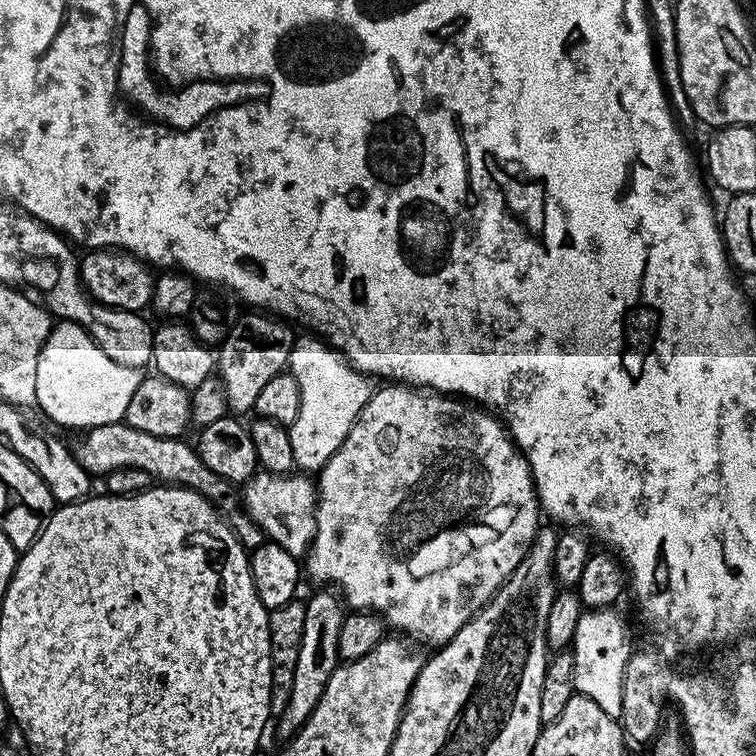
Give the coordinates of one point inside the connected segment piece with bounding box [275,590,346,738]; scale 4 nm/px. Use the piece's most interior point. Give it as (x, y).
(318, 656)

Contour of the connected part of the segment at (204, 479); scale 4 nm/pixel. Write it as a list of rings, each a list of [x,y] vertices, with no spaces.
[[[123,422],[89,428],[83,436],[84,440],[74,444],[74,455],[79,464],[93,477],[103,478],[119,468],[138,466],[138,470],[146,470],[146,474],[150,474],[153,481],[179,484],[182,488],[189,488],[205,496],[220,511],[221,517],[232,525],[234,538],[238,538],[245,550],[261,548],[265,544],[264,531],[260,529],[258,522],[254,522],[254,518],[248,516],[237,489],[220,474],[214,474],[214,470],[210,470],[210,466],[202,462],[195,447],[189,441],[187,444],[187,439],[158,438],[154,434],[145,434],[143,430],[134,430],[134,426]]]

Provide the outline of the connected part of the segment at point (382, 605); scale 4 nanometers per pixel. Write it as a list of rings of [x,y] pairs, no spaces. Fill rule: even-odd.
[[[388,382],[380,387],[384,388],[377,387],[373,391],[362,414],[358,414],[354,426],[350,426],[346,442],[338,446],[334,458],[330,458],[330,462],[326,462],[326,466],[318,473],[316,533],[312,545],[308,547],[306,576],[316,586],[331,586],[335,589],[349,609],[375,612],[389,629],[397,628],[405,632],[400,633],[405,637],[413,636],[408,637],[413,641],[425,640],[431,646],[439,646],[447,644],[450,638],[454,638],[454,634],[458,634],[458,630],[462,630],[462,626],[466,626],[466,622],[473,620],[493,594],[507,582],[509,574],[522,563],[536,538],[542,509],[536,498],[536,488],[532,485],[528,460],[516,447],[515,440],[499,416],[475,402],[452,394],[421,390],[399,382]]]

